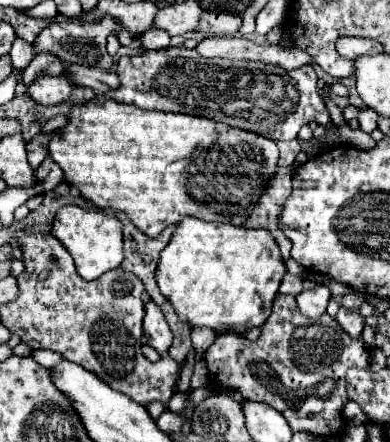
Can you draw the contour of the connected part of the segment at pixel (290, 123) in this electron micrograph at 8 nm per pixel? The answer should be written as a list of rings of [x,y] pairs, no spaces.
[[[175,46],[165,50],[145,50],[139,56],[123,56],[117,62],[117,76],[121,80],[121,88],[111,90],[109,94],[103,94],[103,98],[129,102],[147,110],[153,108],[163,112],[183,112],[193,116],[205,116],[215,122],[225,122],[235,128],[251,130],[275,142],[293,140],[301,130],[301,126],[309,124],[311,120],[325,126],[327,130],[337,130],[329,120],[329,112],[317,88],[317,74],[311,66],[303,66],[293,72],[287,72],[279,66],[265,66],[261,62],[239,62],[241,66],[235,66],[235,64],[237,62],[231,62],[231,60],[203,58],[199,56],[197,50],[189,50],[185,46]]]

